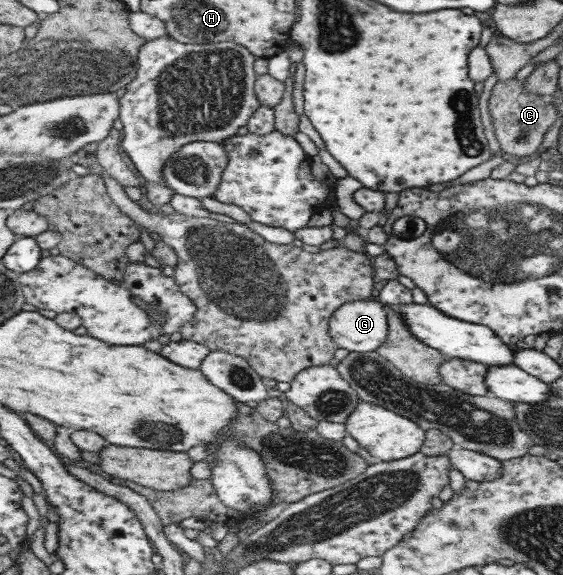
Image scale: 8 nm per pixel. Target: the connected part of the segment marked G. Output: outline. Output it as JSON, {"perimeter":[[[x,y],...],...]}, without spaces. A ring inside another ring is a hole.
{"perimeter":[[[372,300],[340,306],[331,318],[332,339],[349,352],[372,352],[388,340],[386,306]]]}

